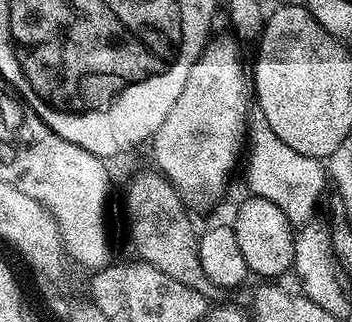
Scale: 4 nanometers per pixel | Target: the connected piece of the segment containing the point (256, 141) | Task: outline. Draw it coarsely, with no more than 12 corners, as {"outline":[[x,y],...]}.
{"outline":[[267,119],[247,133],[245,183],[310,222],[327,187],[322,160],[279,141]]}

